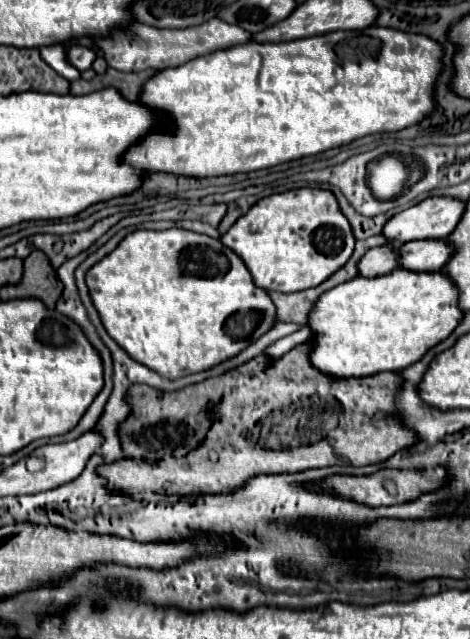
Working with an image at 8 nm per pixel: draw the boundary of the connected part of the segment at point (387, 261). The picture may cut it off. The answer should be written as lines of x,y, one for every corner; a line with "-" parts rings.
389,241
381,247
373,247
369,249
363,259
359,261
359,273
365,277
375,277
375,275
387,275
393,269
399,267
399,255
397,249
401,247
401,243
397,241

